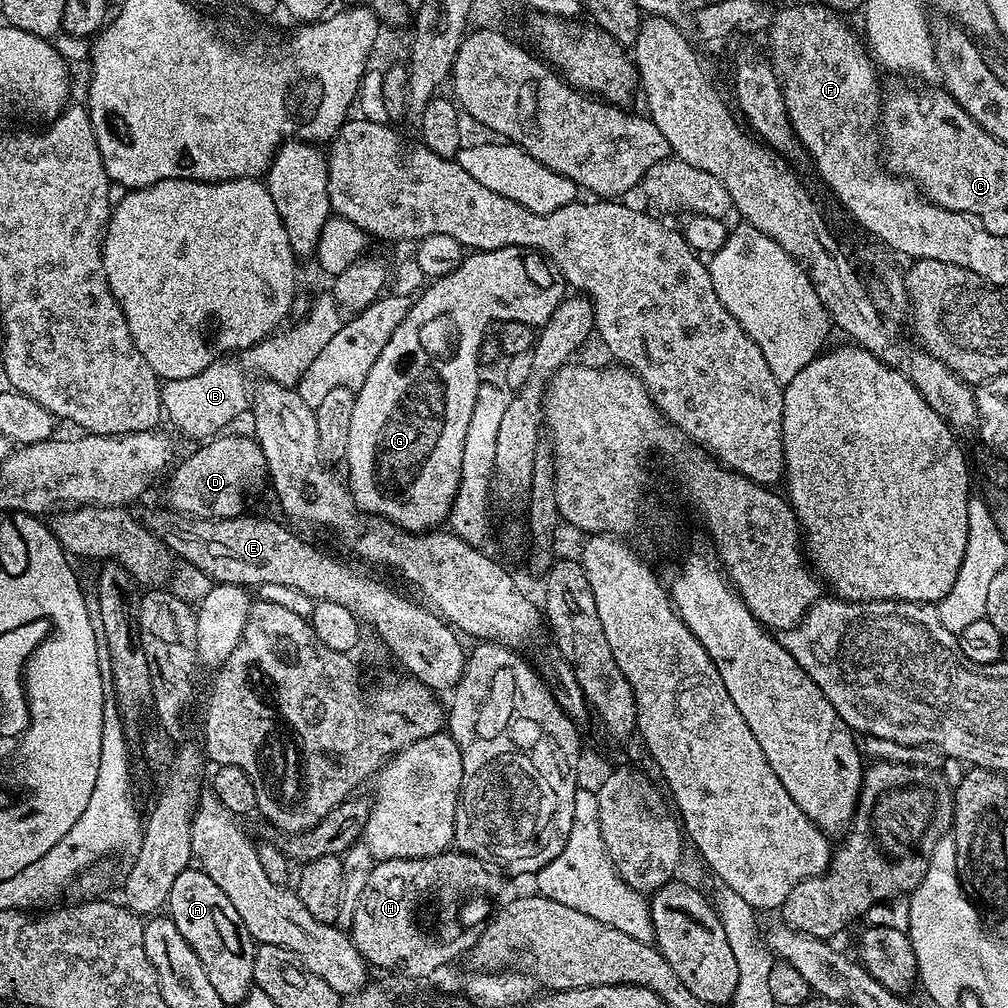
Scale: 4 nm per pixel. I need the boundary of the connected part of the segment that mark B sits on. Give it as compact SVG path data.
M214 362L206 366L198 374L181 380L166 380L160 385L160 401L164 407L163 415L180 432L193 436L196 442L204 442L217 434L223 433L227 424L232 424L240 415L247 413L250 408L250 386L244 381L244 372L236 364L220 364Z

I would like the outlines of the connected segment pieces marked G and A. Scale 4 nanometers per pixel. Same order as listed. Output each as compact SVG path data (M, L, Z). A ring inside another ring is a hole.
M489 248L465 255L464 260L453 272L435 277L411 301L406 318L402 318L402 322L398 322L398 330L394 330L394 334L390 334L390 342L386 342L386 346L382 346L382 354L378 354L378 362L374 362L374 366L370 366L370 374L366 378L366 382L356 392L354 415L350 421L350 446L346 457L346 465L348 464L346 483L349 491L352 492L353 501L361 511L370 516L386 519L397 528L411 533L424 533L431 529L439 529L447 521L452 511L452 505L456 503L456 494L460 491L462 450L466 442L466 430L470 426L470 414L474 414L474 402L478 398L478 390L482 383L482 377L476 373L476 370L478 371L477 360L480 347L485 337L489 335L488 327L492 323L495 325L497 322L506 320L526 320L533 325L543 326L554 314L554 310L558 310L560 301L565 299L565 296L566 285L563 279L557 275L553 265L539 252L534 252L530 248Z
M186 867L170 889L166 912L174 926L178 926L182 938L190 942L194 954L198 954L202 966L206 966L206 975L224 1005L235 1006L246 999L254 988L254 958L258 945L250 930L246 930L246 922L242 922L238 910L234 910L230 898L218 890L218 882L199 867Z

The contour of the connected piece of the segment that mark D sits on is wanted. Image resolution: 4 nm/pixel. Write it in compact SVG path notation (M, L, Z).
M220 434L196 449L175 465L176 473L168 484L167 507L198 520L231 520L245 511L244 495L265 486L269 479L266 458L259 442L251 435Z

